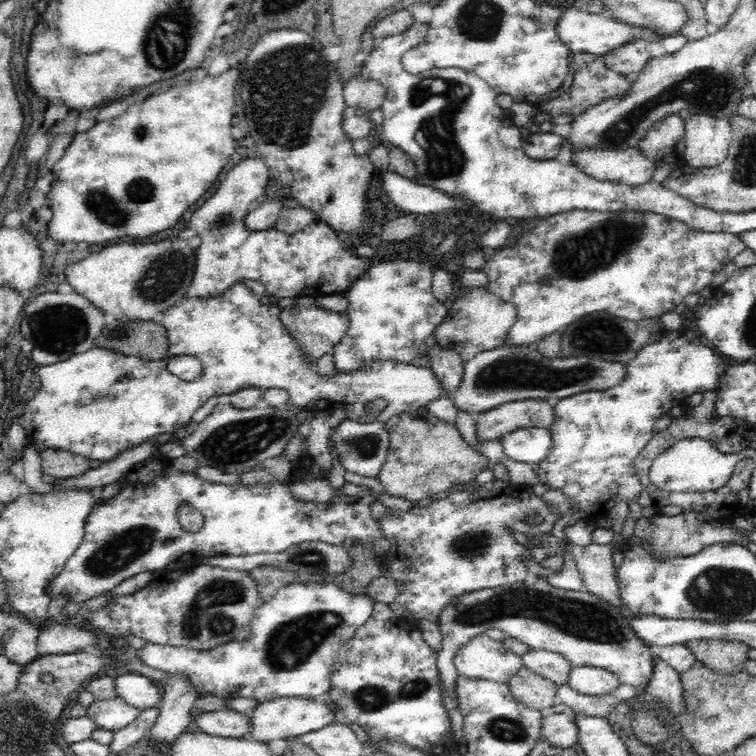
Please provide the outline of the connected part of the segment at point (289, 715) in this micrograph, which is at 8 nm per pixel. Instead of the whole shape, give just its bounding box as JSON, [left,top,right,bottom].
[246,696,336,742]

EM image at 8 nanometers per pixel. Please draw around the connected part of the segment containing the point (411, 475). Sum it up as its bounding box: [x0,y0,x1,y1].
[376,408,491,502]

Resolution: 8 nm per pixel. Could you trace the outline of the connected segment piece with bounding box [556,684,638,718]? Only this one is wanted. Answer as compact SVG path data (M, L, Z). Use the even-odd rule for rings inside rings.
M621 684L618 688L612 690L608 694L589 695L582 694L572 687L566 685L558 685L558 695L556 696L556 704L566 704L571 716L574 714L583 714L594 718L607 718L610 711L620 702L637 696L638 690L627 684Z

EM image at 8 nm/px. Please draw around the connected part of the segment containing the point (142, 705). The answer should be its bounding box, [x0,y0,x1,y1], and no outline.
[114,673,161,711]

